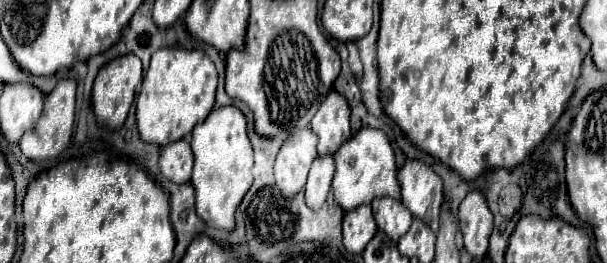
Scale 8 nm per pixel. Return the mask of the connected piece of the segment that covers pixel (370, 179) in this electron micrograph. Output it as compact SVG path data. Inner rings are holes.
M373 127L359 129L351 139L347 139L333 155L337 171L333 177L333 199L343 211L351 211L359 205L371 203L375 197L399 197L399 181L397 181L397 165L395 155L389 145L389 139L383 131Z

